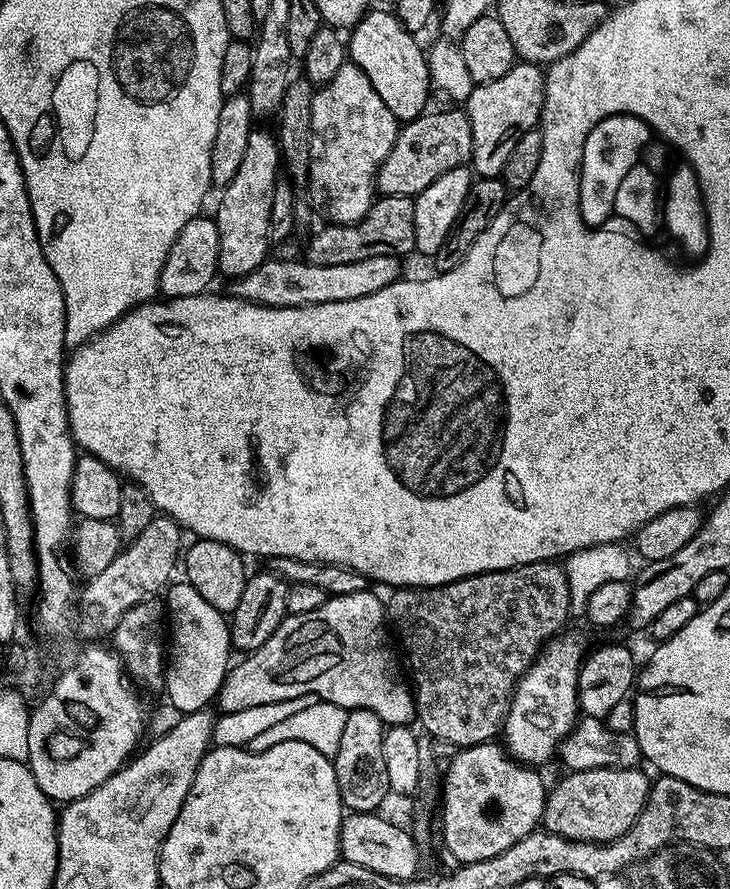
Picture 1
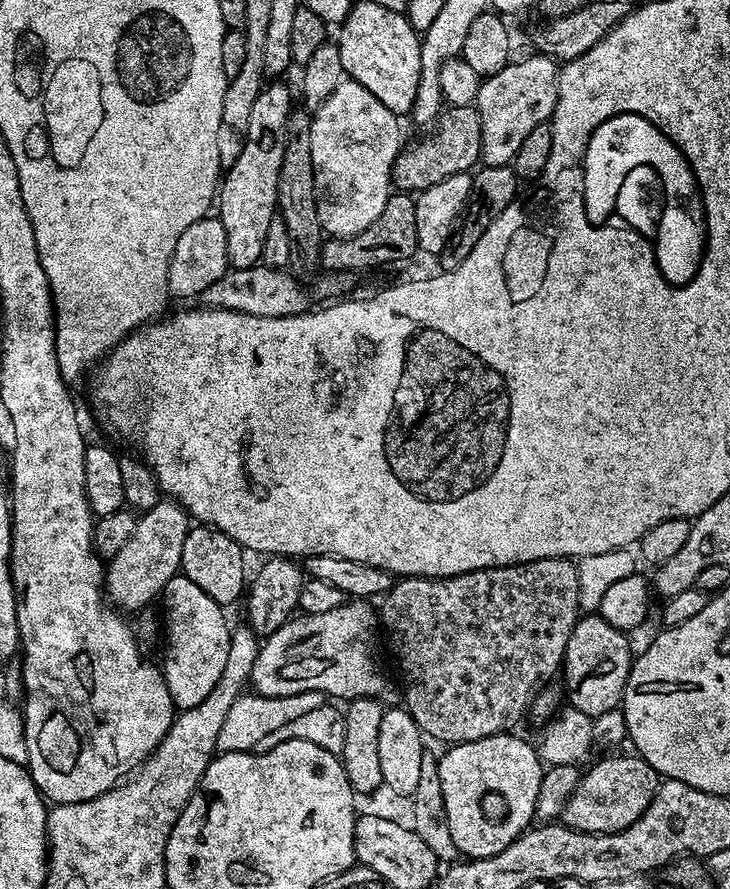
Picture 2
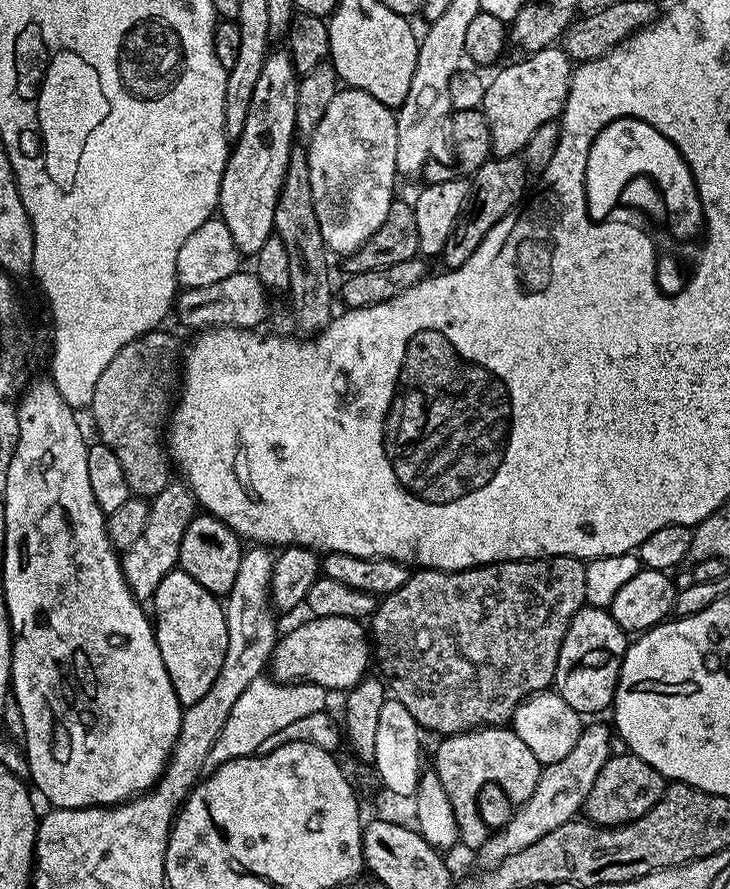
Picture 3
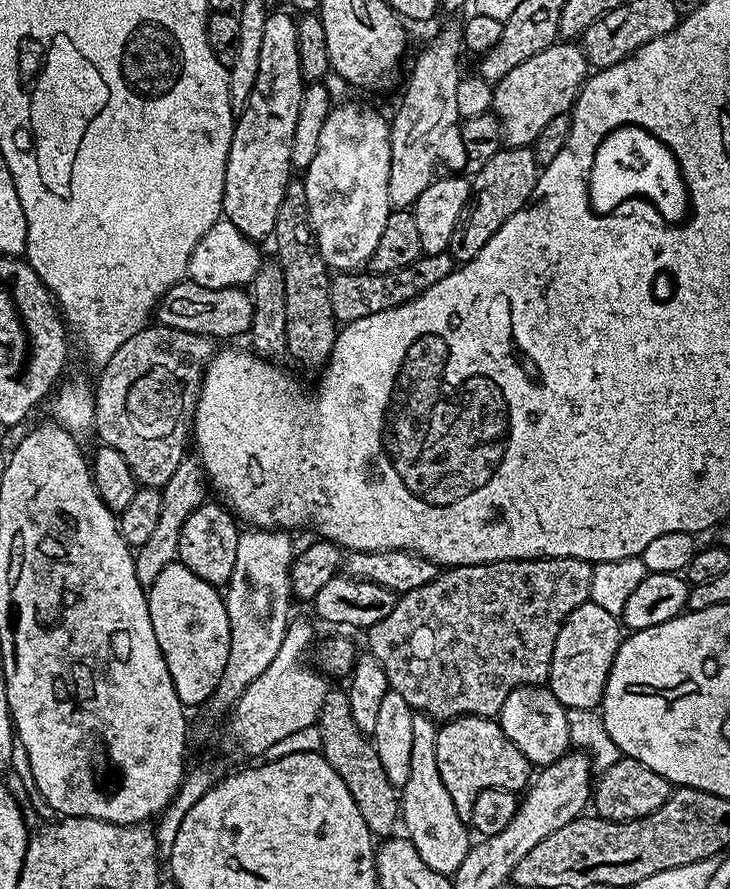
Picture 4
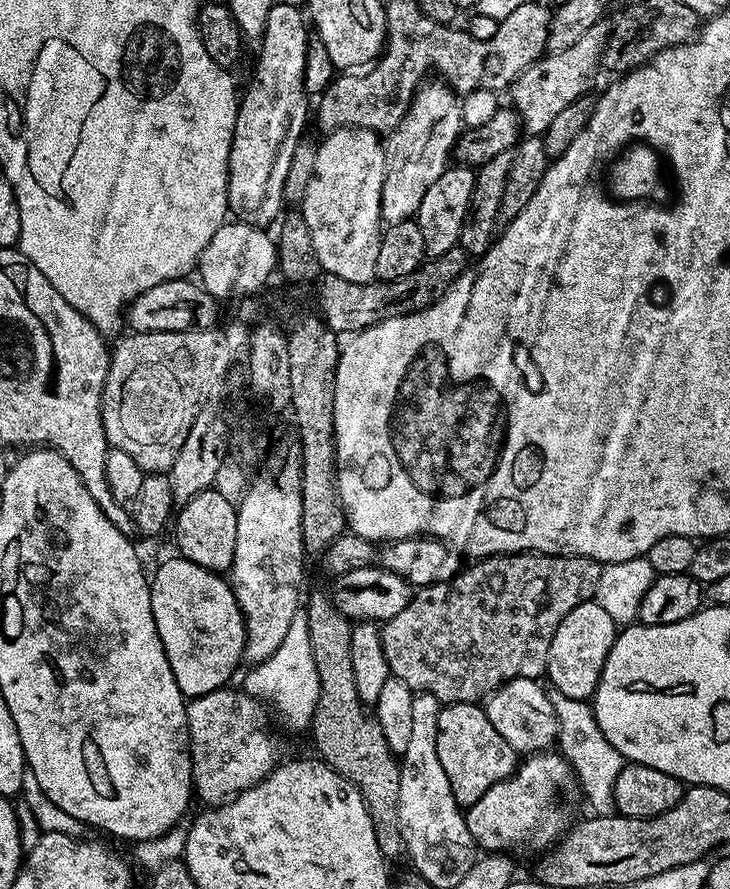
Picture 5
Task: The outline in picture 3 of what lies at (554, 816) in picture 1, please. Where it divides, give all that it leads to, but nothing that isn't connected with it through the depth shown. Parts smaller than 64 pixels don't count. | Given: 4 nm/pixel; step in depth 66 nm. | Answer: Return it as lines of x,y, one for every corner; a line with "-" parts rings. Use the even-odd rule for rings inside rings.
631,754
623,755
611,755
606,764
602,766
602,770
598,771
594,786
591,787
590,794
586,798
582,809
583,815
591,823
598,824
602,828
615,828
621,824
629,824
631,820
642,818
660,801
666,787
666,777
658,770
654,770
654,766
642,762
642,758
638,758
637,756

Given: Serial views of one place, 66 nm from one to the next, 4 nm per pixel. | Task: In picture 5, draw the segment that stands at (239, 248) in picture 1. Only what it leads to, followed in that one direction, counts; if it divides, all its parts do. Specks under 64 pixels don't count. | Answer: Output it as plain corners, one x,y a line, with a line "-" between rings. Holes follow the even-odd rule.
287,2
273,3
270,14
266,14
264,34
258,41
260,61
252,72
248,89
245,92
243,89
238,100
232,149
228,159
228,211
237,221
252,224
255,228
267,229
268,224
275,225
281,219
285,211
283,208
286,208
284,187
290,171
290,160
294,157
294,148
305,135
304,127
307,126
308,120
310,124
310,96
304,90
304,67
309,35
310,28
306,23
305,13
300,8
290,6

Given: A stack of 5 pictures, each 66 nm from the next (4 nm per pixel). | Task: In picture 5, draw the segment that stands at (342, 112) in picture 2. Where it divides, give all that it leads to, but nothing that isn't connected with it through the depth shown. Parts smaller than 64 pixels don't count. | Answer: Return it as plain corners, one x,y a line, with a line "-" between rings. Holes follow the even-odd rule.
338,128
335,132
329,132
317,143
317,158
315,159
314,174
310,178
309,185
306,186
305,196
302,201
302,215
306,226
310,226
310,238
314,246
314,254
318,254
318,262
321,269
329,276
346,278
346,282
358,282
359,284
369,284
376,279
374,262
378,262
378,246
382,235
382,217
380,207
382,206
382,182
384,181
384,144
377,133
369,128

